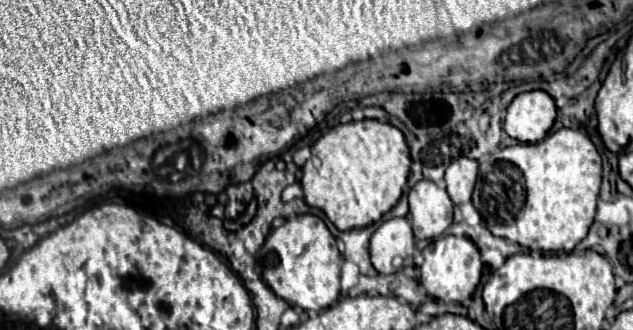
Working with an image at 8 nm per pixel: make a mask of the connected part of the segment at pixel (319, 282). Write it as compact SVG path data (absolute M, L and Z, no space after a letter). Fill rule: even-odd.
M298 215L284 221L282 227L272 229L260 249L262 279L268 287L304 311L320 311L330 307L340 295L340 265L342 257L336 239L326 223L316 215Z

